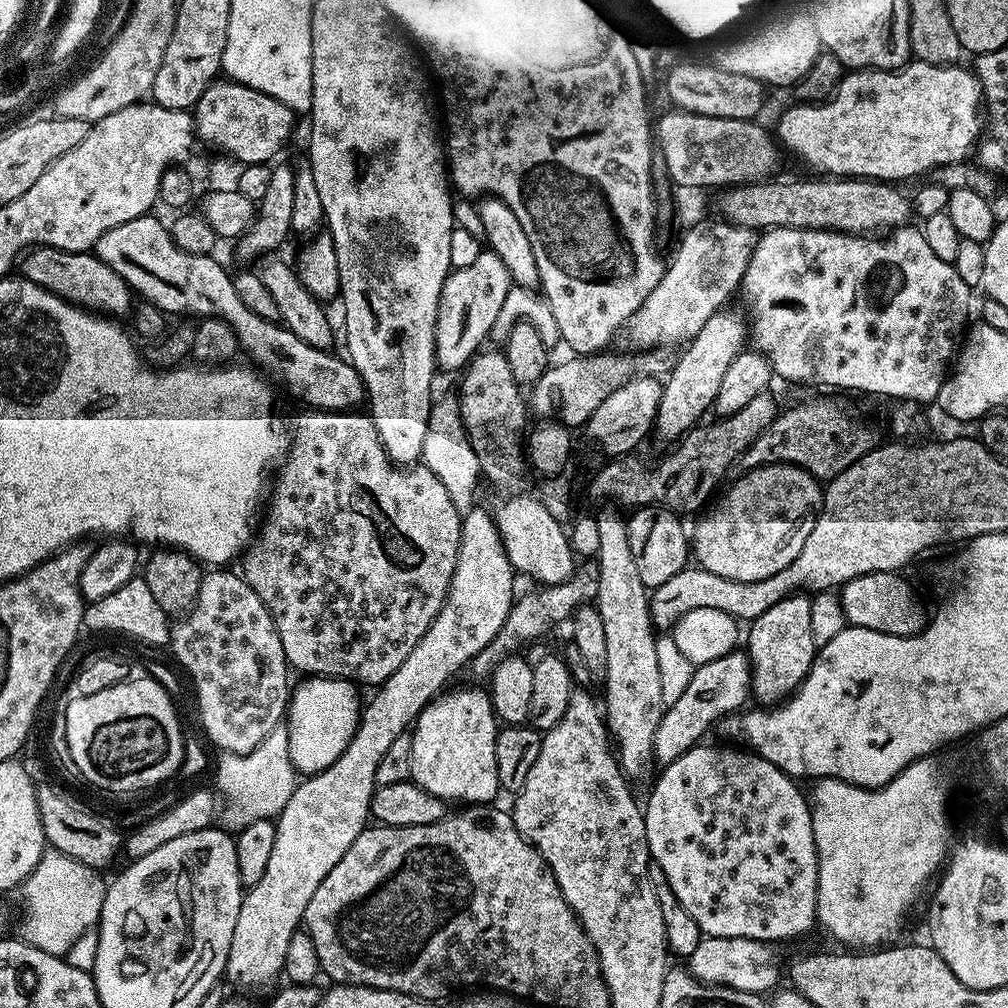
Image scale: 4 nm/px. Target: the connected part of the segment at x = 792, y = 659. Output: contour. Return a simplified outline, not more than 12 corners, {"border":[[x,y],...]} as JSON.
{"border":[[788,596],[746,628],[752,690],[776,706],[816,660],[811,599]]}

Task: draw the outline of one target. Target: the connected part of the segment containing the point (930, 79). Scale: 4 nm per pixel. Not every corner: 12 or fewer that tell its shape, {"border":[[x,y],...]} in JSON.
{"border":[[975,71],[845,75],[778,140],[812,174],[912,180],[982,136]]}

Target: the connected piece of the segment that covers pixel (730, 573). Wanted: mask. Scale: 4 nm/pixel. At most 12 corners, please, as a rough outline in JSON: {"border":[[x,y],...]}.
{"border":[[743,474],[694,528],[710,574],[758,582],[802,554],[824,488]]}

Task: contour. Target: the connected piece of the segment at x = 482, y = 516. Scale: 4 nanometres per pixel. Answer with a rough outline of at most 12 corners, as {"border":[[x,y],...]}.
{"border":[[463,513],[444,608],[346,750],[275,817],[224,967],[264,988],[322,878],[369,827],[378,762],[506,622],[495,515]]}

